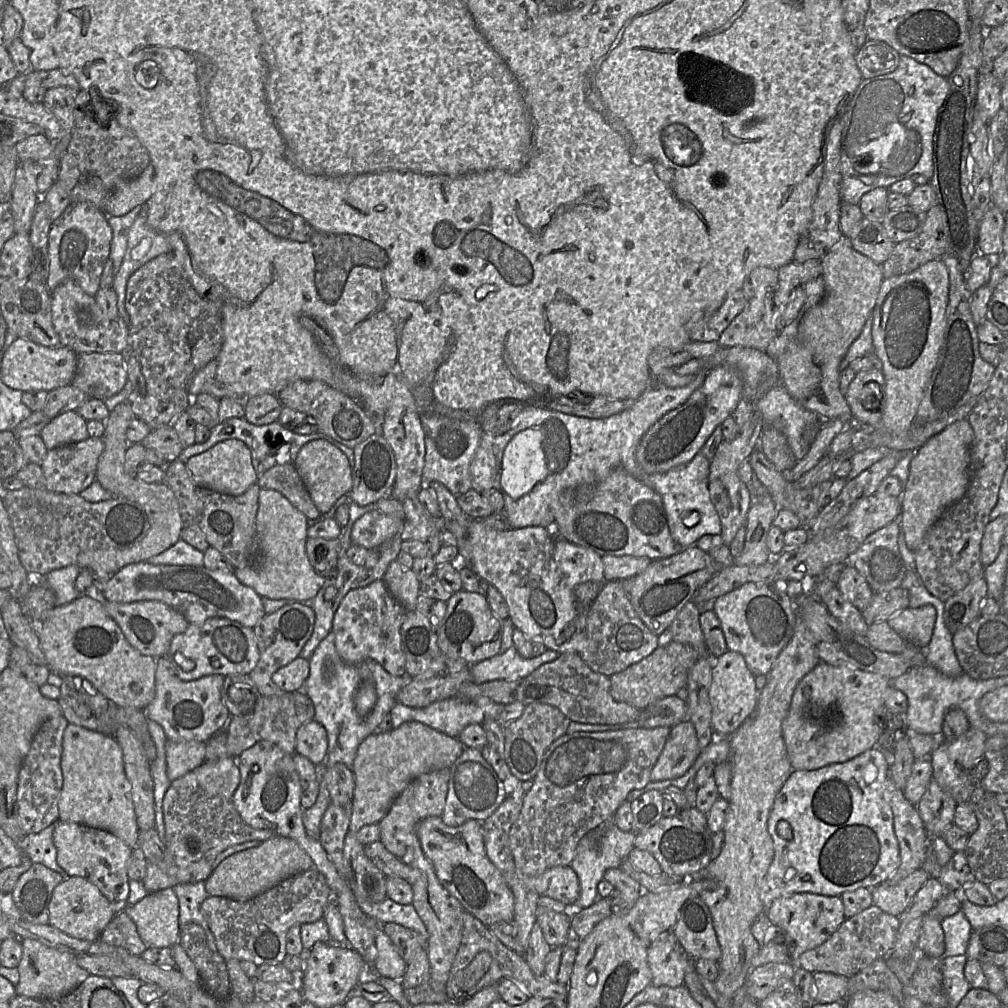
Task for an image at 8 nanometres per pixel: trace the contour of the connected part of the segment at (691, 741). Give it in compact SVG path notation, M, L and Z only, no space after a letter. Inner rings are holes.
M689 719L671 727L665 746L652 769L651 780L679 778L695 763L700 748L694 725Z

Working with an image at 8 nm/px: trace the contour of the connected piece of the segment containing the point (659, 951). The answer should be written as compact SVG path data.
M672 932L661 935L648 946L647 962L652 974L651 985L684 985L688 955Z

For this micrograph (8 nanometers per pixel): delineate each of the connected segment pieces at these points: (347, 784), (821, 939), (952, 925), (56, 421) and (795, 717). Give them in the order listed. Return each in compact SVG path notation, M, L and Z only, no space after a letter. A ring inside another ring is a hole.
M342 762L327 767L323 775L329 792L330 803L344 806L351 802L355 788L355 777L352 769Z
M798 893L778 898L773 901L766 915L772 924L784 933L784 938L761 945L758 954L752 959L752 969L768 963L786 963L795 968L799 965L798 958L802 953L822 945L846 919L840 896L813 893Z
M960 910L956 914L941 919L944 932L944 957L966 955L970 935L973 931L970 922Z
M68 411L51 419L41 431L47 450L80 442L89 437L87 421L77 411Z
M819 662L797 684L788 714L782 723L782 737L793 770L812 771L847 762L876 747L885 728L884 693L891 680L879 674Z

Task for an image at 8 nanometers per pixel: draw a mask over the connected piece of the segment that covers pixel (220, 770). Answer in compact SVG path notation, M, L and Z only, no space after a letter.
M234 757L202 764L171 781L162 804L165 843L160 863L147 862L142 883L148 893L173 888L182 883L205 882L213 871L213 862L226 848L247 841L264 841L277 834L270 829L248 825L234 806L233 795L241 775Z

